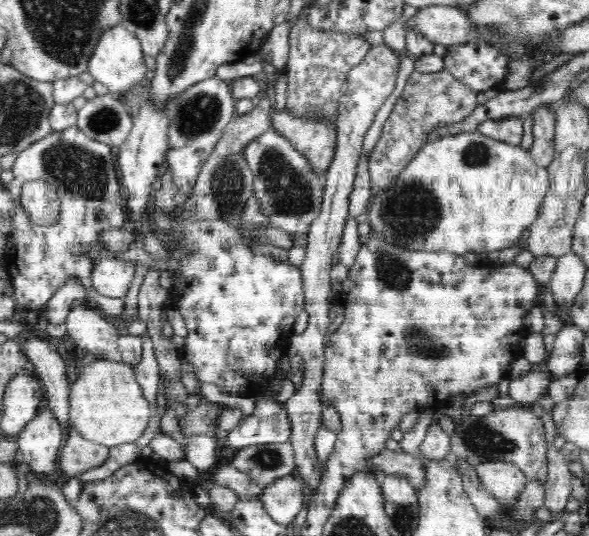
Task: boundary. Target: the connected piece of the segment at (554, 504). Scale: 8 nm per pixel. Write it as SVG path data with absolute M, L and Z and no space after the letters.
M551 442L547 443L548 474L544 479L544 505L555 515L565 512L565 505L571 497L572 474L569 472L569 462L560 449Z

